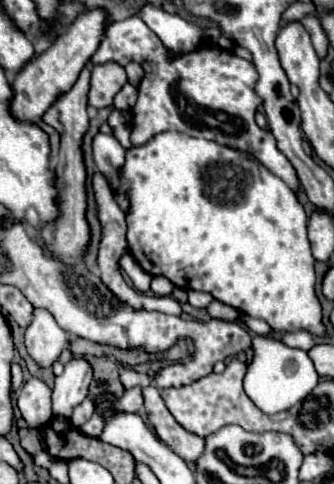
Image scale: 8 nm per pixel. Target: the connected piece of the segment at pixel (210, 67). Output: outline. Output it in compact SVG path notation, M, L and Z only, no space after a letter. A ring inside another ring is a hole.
M127 18L123 22L113 22L107 28L107 36L101 42L101 54L109 54L103 60L121 62L139 62L145 70L145 76L139 84L139 98L131 110L131 144L143 146L155 134L161 132L181 132L193 138L205 138L233 150L249 152L255 156L269 172L279 176L293 192L299 192L299 178L293 164L277 148L277 140L271 132L261 130L255 124L255 112L261 104L257 98L255 82L257 72L249 60L239 58L237 54L221 48L199 46L197 50L171 58L161 40L153 34L151 28L139 18Z

